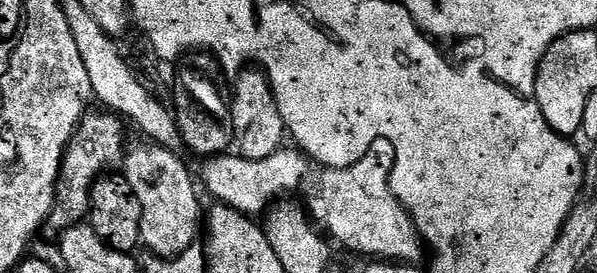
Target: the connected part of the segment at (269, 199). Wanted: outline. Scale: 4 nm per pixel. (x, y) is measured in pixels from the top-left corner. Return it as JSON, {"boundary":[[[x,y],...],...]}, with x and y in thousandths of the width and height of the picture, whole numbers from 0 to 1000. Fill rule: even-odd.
{"boundary":[[[476,535],[442,586],[415,586],[405,564],[390,568],[345,575],[333,630],[330,615],[330,645],[338,685],[347,685],[365,744],[382,747],[422,799],[432,795],[432,777],[446,780],[469,725],[486,722],[486,703],[501,703],[506,689],[514,703],[524,700],[534,659],[536,619],[494,535]]]}

